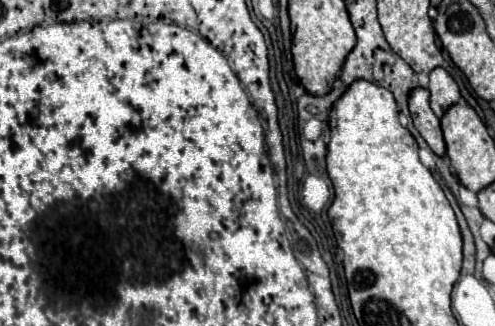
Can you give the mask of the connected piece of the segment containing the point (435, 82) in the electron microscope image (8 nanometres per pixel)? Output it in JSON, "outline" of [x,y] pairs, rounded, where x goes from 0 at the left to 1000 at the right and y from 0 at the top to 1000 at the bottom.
{"outline":[[[887,206],[871,218],[867,242],[871,248],[863,273],[871,279],[871,334],[883,359],[895,359],[895,347],[931,304],[927,267],[915,248],[915,236],[899,212],[887,212]]]}

